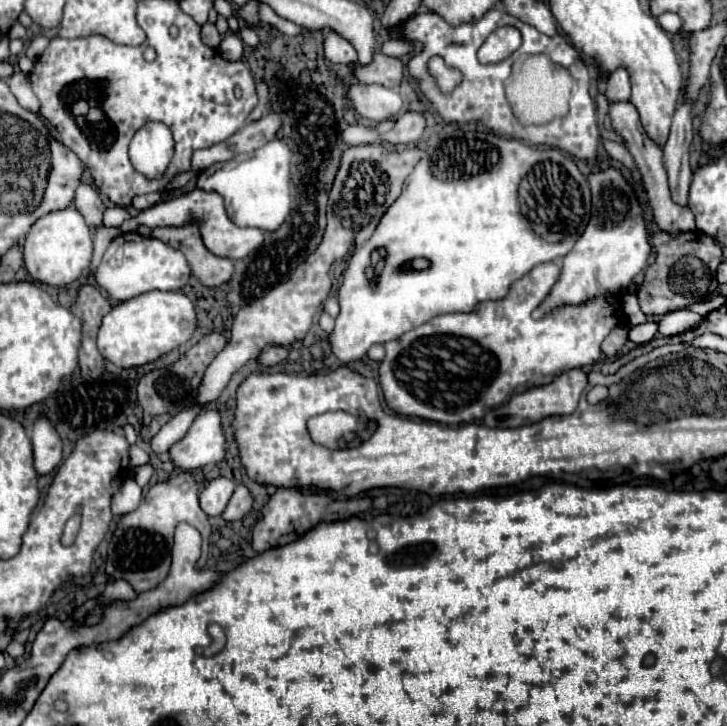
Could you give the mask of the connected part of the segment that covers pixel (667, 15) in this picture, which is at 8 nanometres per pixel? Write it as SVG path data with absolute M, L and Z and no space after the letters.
M665 12L657 18L658 23L669 33L678 33L682 26L682 21L676 13Z

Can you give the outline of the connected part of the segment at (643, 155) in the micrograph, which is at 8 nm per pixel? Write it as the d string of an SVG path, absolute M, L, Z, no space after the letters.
M610 102L608 104L608 114L612 118L614 130L624 138L626 148L630 150L630 154L634 156L634 160L636 160L636 164L640 168L640 174L642 174L642 180L644 180L644 188L646 188L646 194L648 194L648 200L650 200L650 206L652 206L654 220L656 220L658 228L662 232L672 234L672 236L696 230L694 214L690 212L690 208L688 206L680 206L680 204L672 202L672 198L670 198L666 168L664 168L664 162L662 162L662 148L658 144L654 144L648 138L648 134L644 132L644 128L640 124L640 114L638 114L636 106L632 102Z

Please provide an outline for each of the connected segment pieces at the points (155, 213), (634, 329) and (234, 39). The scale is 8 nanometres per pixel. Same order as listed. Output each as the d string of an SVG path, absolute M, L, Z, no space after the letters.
M192 190L190 194L184 194L184 196L178 196L174 200L168 200L168 202L160 202L148 210L142 210L138 212L136 216L130 216L122 226L120 230L122 232L136 232L140 226L148 226L148 228L158 228L158 226L184 226L188 224L190 220L196 220L198 226L200 226L200 234L202 234L202 240L204 240L204 246L216 254L216 256L222 256L222 258L244 258L248 256L256 246L260 246L260 242L264 242L264 232L260 228L240 228L236 226L228 214L226 214L226 206L224 206L224 200L220 194L216 192L206 192L206 190Z
M644 322L644 324L638 324L638 326L630 326L628 338L630 338L634 344L646 344L646 342L650 342L656 334L658 334L658 322Z
M228 32L226 36L222 36L222 42L218 46L218 52L224 54L224 58L228 60L236 60L236 58L242 58L242 38L234 32Z

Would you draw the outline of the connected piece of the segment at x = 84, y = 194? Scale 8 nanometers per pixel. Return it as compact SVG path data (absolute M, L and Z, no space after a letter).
M86 182L78 184L76 194L74 194L74 204L90 228L102 226L102 212L106 206L104 206L98 190L92 184L86 184Z

